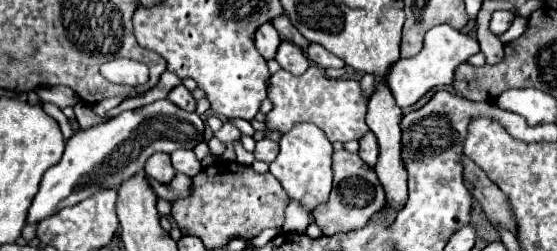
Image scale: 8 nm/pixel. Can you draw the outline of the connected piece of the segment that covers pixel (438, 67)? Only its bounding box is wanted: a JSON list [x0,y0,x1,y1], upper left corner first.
[384,25,480,109]

